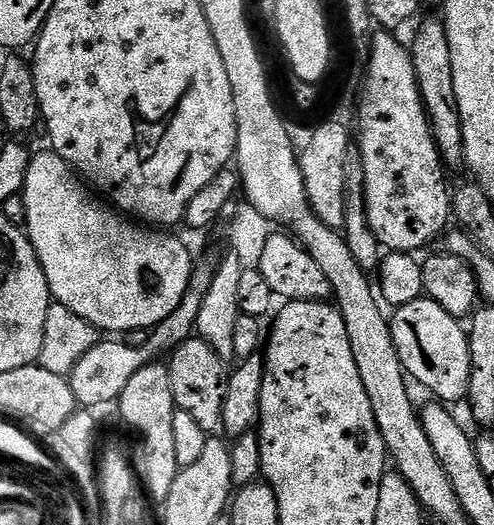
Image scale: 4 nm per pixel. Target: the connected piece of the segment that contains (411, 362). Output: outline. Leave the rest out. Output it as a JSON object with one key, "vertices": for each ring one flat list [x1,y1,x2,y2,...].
{"vertices":[[421,298,410,302,406,306,395,309,391,313,392,337,394,346,398,350,398,358,402,362,405,373,413,381,416,380,428,392,433,392,437,401,452,406,455,400,463,401,468,395,470,386,470,370,472,359,470,358,470,346,468,345,468,333,465,325,459,319,452,317,438,304,429,298]]}

